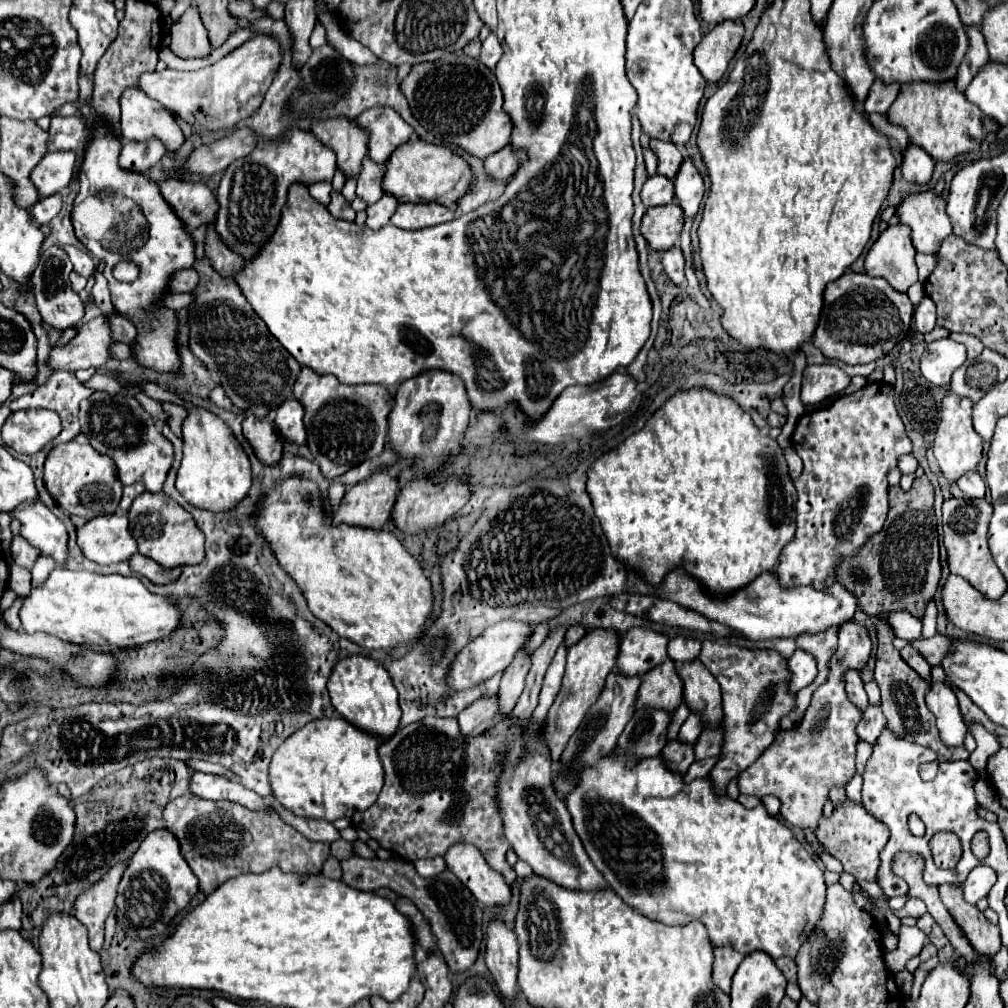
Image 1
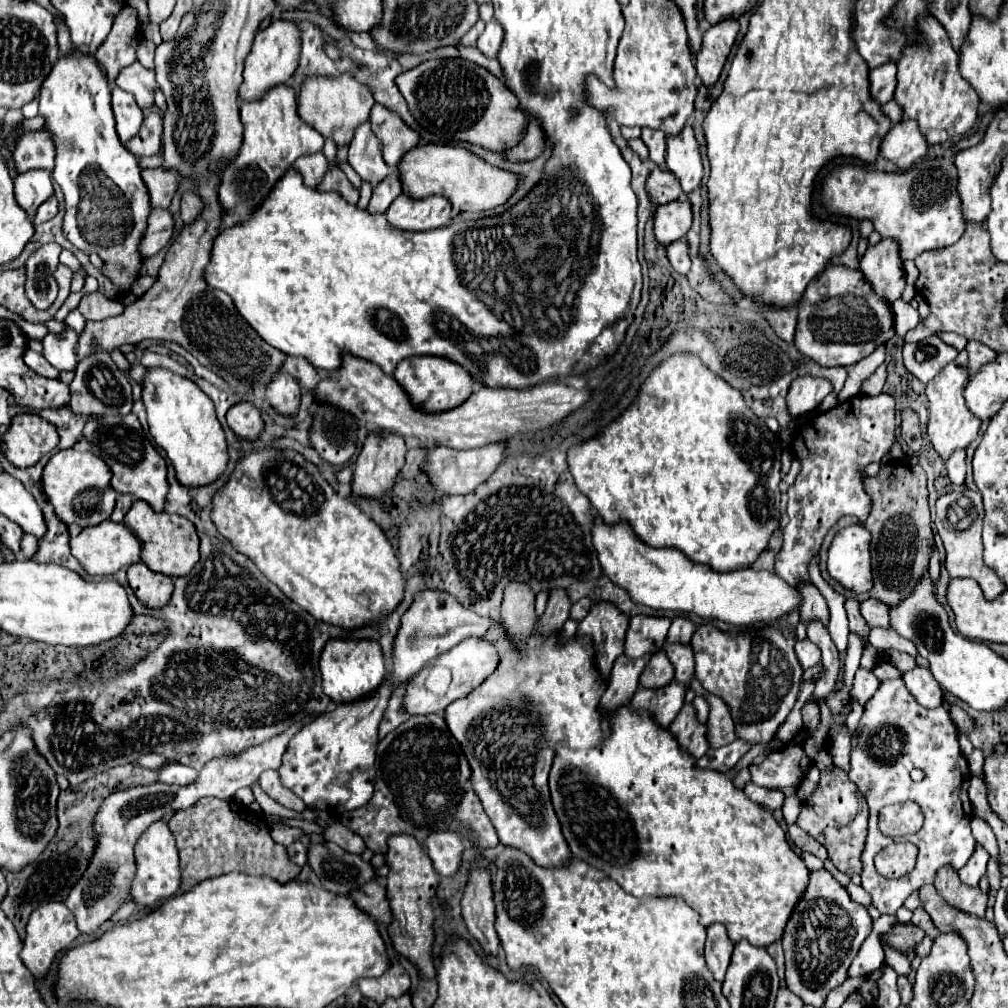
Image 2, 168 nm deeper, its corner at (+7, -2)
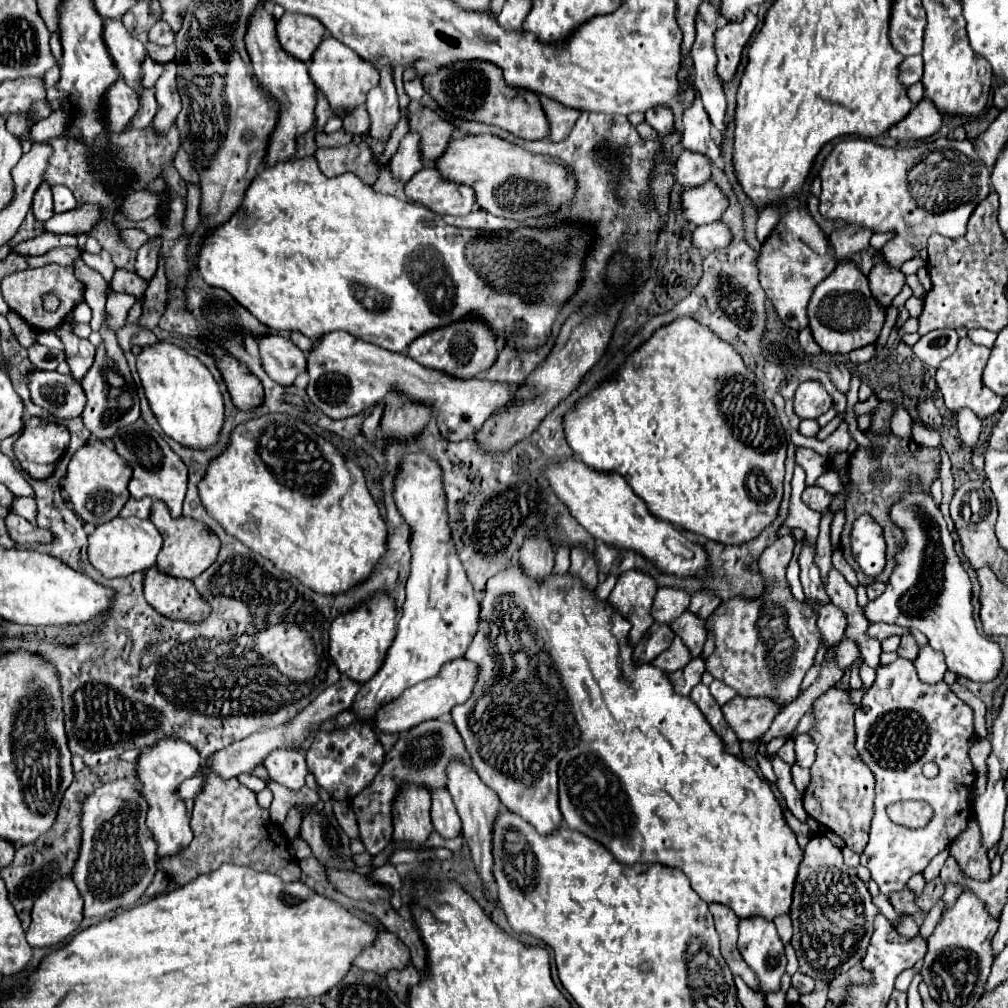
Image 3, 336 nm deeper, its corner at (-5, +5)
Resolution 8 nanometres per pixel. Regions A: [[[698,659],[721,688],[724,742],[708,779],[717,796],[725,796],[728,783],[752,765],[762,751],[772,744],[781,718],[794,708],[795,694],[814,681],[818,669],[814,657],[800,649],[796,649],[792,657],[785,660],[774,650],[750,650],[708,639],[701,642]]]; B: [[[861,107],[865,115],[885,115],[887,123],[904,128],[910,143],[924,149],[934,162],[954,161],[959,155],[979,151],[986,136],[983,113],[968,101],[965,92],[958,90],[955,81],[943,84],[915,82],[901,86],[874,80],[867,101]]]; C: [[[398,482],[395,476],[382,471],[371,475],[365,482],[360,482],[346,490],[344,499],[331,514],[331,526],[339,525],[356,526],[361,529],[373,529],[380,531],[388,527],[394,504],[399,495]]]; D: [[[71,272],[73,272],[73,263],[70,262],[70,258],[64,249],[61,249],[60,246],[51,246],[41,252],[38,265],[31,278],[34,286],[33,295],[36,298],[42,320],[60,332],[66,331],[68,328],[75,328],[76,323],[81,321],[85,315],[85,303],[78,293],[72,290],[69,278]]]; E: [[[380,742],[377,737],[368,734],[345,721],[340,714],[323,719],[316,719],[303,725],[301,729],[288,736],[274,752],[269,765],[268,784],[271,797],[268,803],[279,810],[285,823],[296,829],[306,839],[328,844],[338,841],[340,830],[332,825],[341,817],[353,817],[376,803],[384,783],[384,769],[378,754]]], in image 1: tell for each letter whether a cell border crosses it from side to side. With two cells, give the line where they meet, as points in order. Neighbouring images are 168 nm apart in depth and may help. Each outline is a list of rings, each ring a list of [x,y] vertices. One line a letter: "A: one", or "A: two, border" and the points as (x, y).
A: two, border (787, 660), (788, 680), (786, 687), (789, 692), (794, 694)
B: two, border (901, 86), (898, 89), (897, 96), (887, 109), (885, 116)
C: one
D: one
E: two, border (271, 797), (286, 811), (303, 819), (323, 819), (331, 822)

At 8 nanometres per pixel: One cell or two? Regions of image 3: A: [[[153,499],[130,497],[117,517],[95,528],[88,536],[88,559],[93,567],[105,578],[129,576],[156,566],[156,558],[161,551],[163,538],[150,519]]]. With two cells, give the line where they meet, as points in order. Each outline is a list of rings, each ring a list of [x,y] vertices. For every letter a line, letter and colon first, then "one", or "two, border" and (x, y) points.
A: two, border (118, 515), (134, 516), (149, 519)

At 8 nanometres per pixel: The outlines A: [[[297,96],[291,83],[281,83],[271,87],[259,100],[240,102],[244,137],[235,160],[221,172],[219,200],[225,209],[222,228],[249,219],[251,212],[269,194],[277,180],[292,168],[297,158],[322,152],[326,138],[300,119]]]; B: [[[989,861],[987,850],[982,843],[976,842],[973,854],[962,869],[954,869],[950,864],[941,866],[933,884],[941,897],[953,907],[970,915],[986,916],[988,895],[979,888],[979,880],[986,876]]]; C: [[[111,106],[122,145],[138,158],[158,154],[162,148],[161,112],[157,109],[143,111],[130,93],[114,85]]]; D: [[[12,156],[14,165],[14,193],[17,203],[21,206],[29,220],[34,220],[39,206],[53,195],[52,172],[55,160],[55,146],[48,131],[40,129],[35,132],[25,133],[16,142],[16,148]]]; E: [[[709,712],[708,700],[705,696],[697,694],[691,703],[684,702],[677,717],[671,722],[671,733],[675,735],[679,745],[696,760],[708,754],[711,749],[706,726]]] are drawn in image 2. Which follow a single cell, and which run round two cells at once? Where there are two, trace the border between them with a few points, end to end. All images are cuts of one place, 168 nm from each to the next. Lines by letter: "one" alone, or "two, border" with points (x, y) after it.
A: one
B: two, border (958, 869), (958, 876), (963, 882), (970, 885), (978, 885)
C: two, border (145, 111), (138, 131), (126, 145)
D: two, border (51, 172), (46, 169), (34, 169), (15, 176)
E: two, border (692, 701), (696, 710), (696, 716), (705, 724)

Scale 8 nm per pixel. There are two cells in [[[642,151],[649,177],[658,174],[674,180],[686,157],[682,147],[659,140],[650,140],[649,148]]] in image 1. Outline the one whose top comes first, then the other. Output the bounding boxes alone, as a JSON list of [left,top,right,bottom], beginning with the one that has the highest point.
[[649,140,686,180],[642,147,658,176]]

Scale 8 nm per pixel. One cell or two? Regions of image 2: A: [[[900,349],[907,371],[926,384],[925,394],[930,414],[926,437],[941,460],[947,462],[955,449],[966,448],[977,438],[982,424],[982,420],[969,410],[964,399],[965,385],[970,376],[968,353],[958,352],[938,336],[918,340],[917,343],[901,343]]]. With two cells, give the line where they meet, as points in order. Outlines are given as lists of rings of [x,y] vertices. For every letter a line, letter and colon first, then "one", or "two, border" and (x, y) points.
A: two, border (958, 352), (942, 367), (926, 384)

